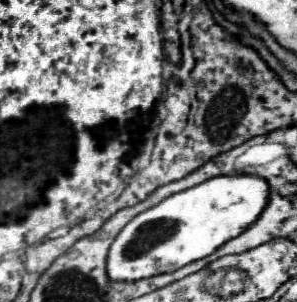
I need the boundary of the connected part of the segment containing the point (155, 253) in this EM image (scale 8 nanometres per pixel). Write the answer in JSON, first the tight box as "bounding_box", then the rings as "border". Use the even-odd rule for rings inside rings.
{"bounding_box":[107,173,269,281],"border":[[[245,173],[211,177],[191,189],[175,193],[139,213],[115,237],[107,255],[109,277],[115,281],[137,281],[205,259],[249,229],[267,203],[269,183],[263,177]]]}

